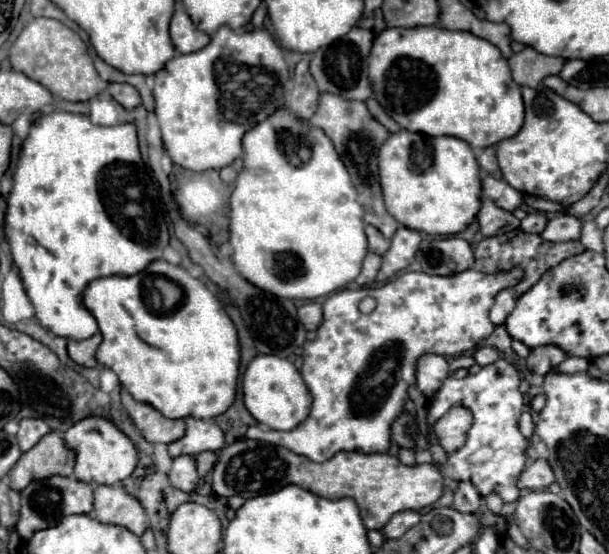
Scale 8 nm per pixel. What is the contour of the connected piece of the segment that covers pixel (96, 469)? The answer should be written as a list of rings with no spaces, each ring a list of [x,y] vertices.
[[[87,417],[75,423],[69,431],[65,431],[63,441],[71,451],[75,451],[75,473],[73,475],[83,483],[115,485],[123,481],[127,475],[131,475],[131,471],[135,469],[135,463],[137,463],[135,445],[109,419]]]

